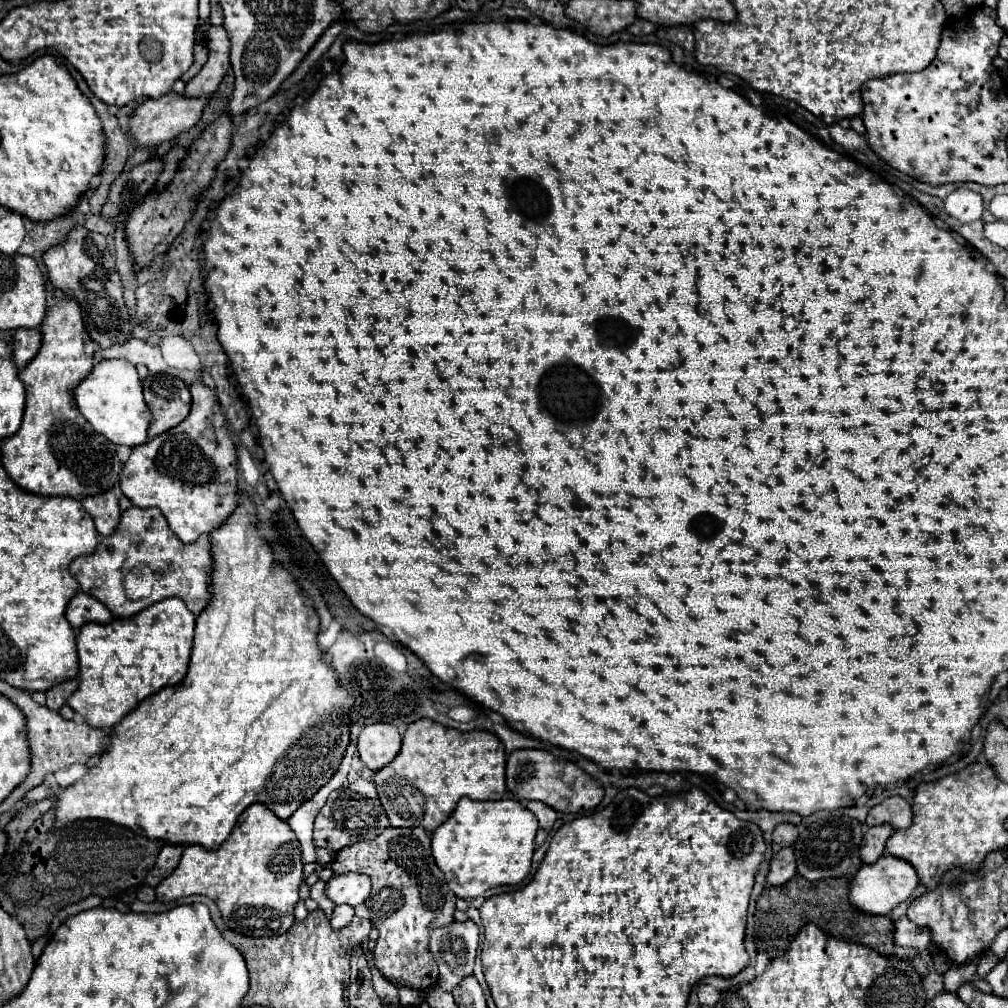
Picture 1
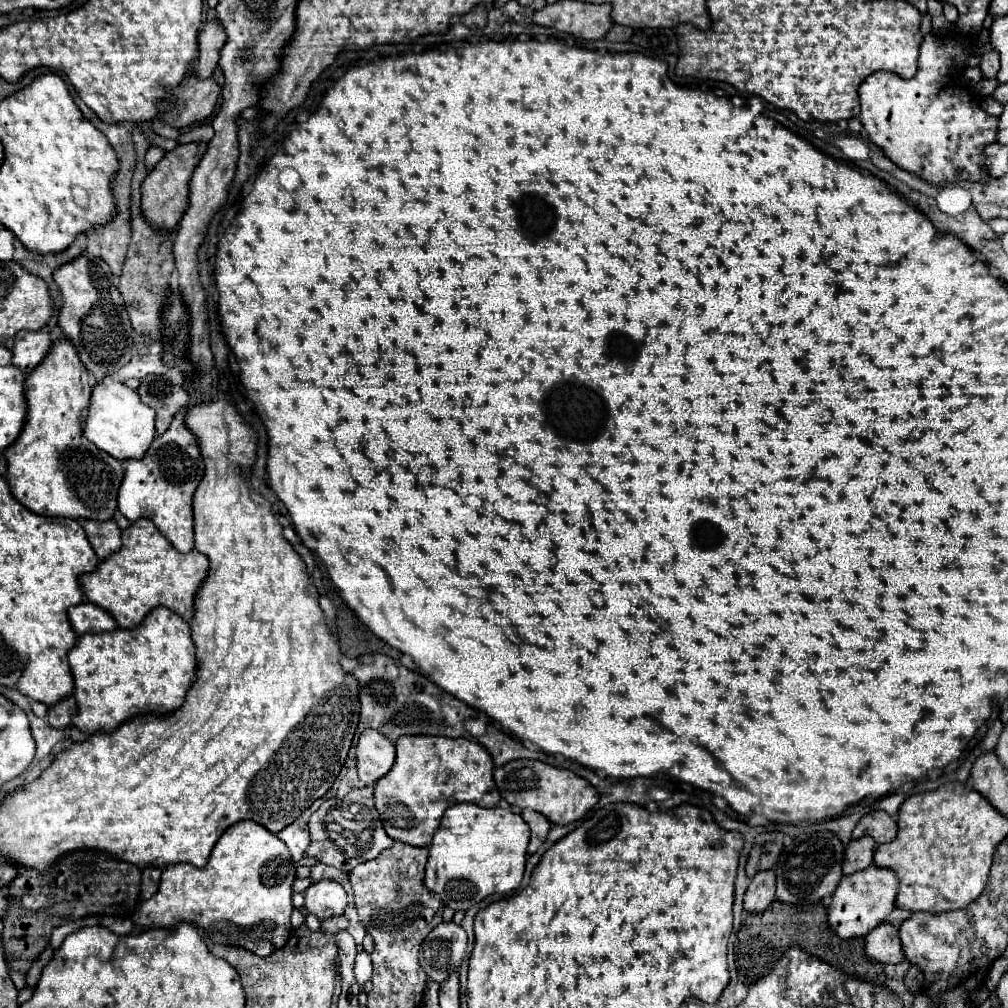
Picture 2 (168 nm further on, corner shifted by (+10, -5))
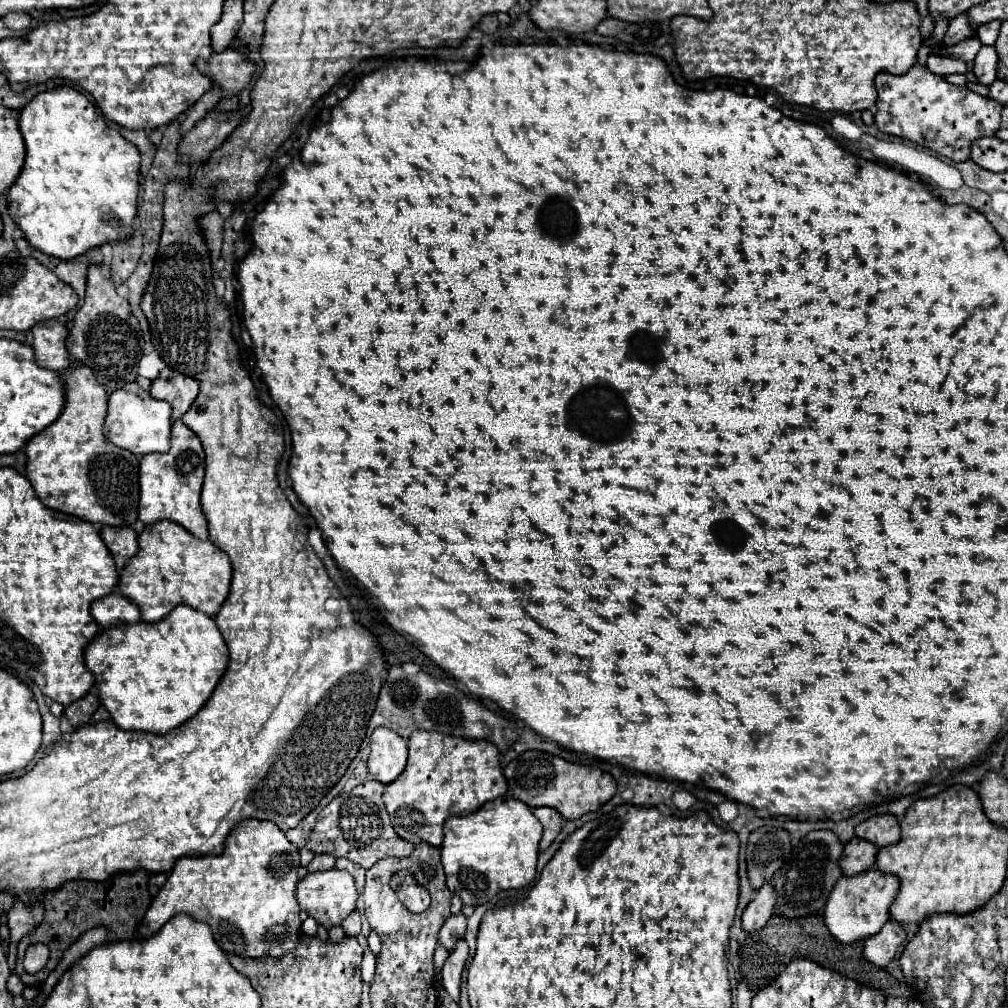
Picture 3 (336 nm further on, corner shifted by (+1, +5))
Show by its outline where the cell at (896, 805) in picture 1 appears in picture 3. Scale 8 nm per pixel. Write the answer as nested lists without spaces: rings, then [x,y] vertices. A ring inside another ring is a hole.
[[[874,815],[856,827],[856,837],[874,843],[876,847],[894,845],[900,841],[900,825],[894,815]]]

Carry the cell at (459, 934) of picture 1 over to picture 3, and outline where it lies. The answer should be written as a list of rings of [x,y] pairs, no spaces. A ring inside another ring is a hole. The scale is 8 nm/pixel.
[[[462,913],[458,915],[450,915],[446,919],[446,923],[442,925],[440,929],[440,935],[438,935],[438,943],[444,945],[448,951],[456,945],[458,939],[464,937],[464,931],[466,931],[466,917]]]

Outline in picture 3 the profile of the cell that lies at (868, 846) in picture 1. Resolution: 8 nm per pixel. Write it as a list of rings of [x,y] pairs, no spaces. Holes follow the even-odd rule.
[[[858,837],[850,839],[838,861],[838,865],[842,865],[842,875],[854,877],[866,869],[872,869],[874,861],[876,861],[876,853],[878,853],[878,849],[872,843],[862,841]]]

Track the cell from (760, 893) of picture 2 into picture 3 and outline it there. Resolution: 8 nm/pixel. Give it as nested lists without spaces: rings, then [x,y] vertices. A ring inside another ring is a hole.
[[[766,883],[762,889],[758,889],[756,899],[742,913],[742,929],[746,933],[762,929],[774,913],[774,903],[776,903],[776,891],[772,883]]]

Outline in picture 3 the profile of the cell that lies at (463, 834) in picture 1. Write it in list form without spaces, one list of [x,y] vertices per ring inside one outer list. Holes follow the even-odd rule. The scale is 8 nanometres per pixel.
[[[502,797],[486,803],[480,811],[450,817],[444,825],[442,865],[448,889],[462,897],[464,905],[484,905],[506,889],[520,889],[536,877],[538,843],[542,825],[528,805],[514,797]]]

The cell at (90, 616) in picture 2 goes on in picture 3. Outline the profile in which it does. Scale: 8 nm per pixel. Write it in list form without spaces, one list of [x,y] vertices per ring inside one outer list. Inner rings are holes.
[[[114,591],[98,601],[92,603],[92,617],[98,621],[100,627],[118,627],[142,621],[140,609],[136,603],[126,599],[122,593]]]

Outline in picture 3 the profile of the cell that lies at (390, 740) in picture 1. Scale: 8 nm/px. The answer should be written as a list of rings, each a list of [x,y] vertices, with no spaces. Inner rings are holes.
[[[378,727],[370,737],[368,773],[372,779],[388,785],[398,779],[406,767],[408,747],[406,739],[386,727]]]

